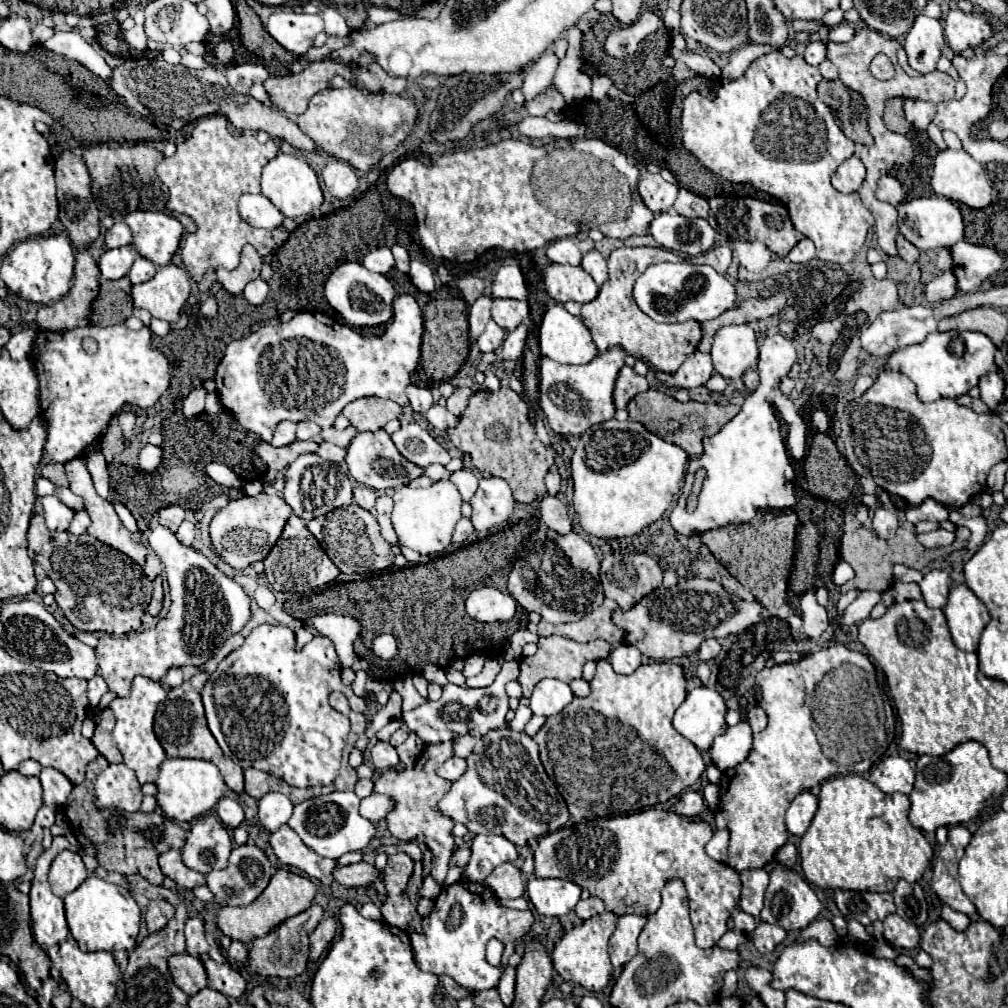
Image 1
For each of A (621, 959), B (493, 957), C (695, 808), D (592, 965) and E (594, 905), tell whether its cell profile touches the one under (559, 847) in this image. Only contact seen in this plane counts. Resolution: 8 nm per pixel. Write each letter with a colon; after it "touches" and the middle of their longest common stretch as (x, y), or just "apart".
A: touches (631, 913)
B: apart
C: touches (684, 815)
D: touches (611, 912)
E: touches (601, 900)

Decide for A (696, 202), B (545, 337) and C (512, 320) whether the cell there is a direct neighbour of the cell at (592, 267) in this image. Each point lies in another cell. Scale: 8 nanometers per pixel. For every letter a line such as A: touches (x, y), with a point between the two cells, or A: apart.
A: apart
B: apart
C: apart

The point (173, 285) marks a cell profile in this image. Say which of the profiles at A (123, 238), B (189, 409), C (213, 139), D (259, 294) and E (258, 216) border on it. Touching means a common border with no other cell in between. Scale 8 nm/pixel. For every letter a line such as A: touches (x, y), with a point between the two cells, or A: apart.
A: apart
B: apart
C: touches (187, 273)
D: apart
E: apart

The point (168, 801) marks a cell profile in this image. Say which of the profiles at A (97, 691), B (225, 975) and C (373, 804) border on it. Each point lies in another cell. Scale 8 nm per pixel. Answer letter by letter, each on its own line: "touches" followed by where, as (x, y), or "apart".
A: apart
B: apart
C: apart

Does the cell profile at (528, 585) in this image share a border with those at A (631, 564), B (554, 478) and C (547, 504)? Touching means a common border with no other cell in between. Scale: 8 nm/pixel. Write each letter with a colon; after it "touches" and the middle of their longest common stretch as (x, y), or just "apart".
A: touches (600, 579)
B: apart
C: touches (554, 530)

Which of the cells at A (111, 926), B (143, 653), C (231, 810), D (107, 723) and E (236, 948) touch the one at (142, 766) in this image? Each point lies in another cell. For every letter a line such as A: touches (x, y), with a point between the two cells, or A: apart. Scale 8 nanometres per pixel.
A: apart
B: touches (131, 684)
C: apart
D: touches (111, 734)
E: apart

